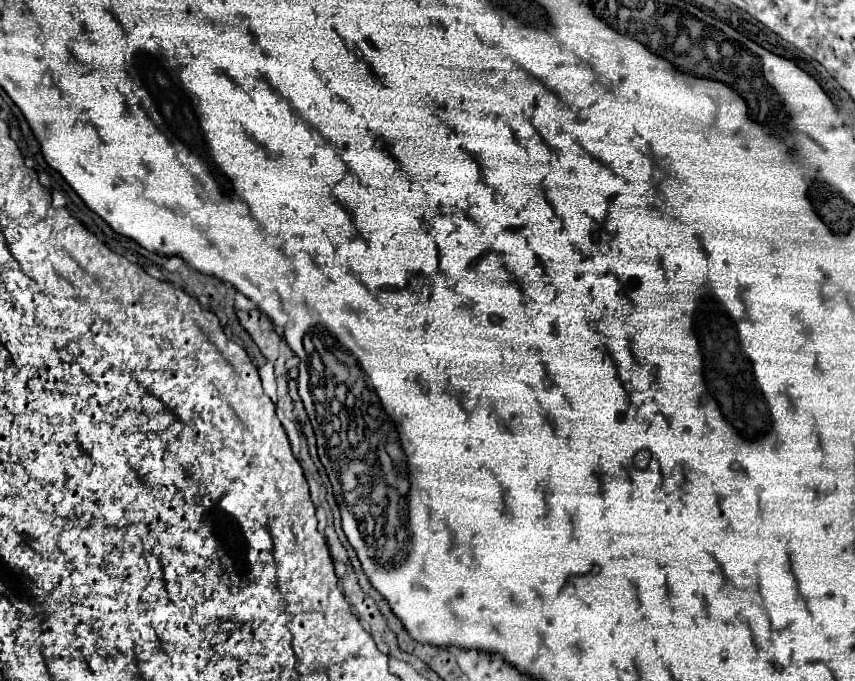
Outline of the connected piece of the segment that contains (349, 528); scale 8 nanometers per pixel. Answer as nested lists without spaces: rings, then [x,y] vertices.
[[[353,517],[353,521],[343,521],[343,533],[347,535],[353,549],[365,549],[365,541],[361,541],[361,525],[357,525],[357,517]]]

